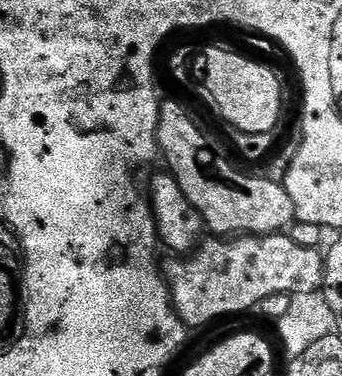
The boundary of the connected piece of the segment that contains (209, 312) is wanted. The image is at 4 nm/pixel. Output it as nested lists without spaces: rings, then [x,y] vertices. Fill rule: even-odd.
[[[289,233],[261,236],[214,236],[203,241],[189,256],[165,263],[164,277],[170,287],[174,311],[188,328],[206,326],[229,314],[254,310],[262,300],[276,293],[299,294],[321,291],[326,281],[323,255],[315,248],[296,244]]]

